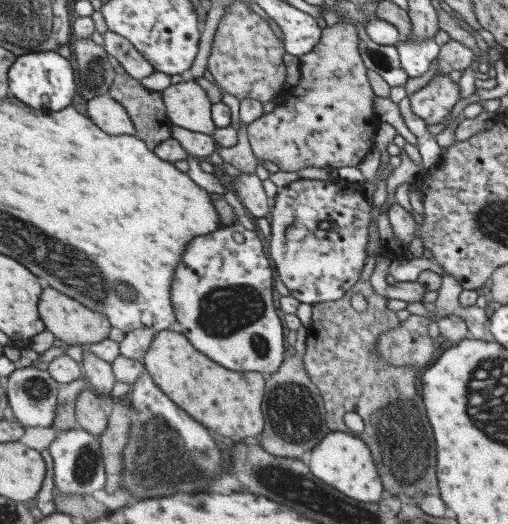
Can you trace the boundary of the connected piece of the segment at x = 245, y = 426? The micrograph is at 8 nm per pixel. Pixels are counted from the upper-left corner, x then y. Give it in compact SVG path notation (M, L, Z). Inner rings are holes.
M170 330L156 332L141 361L146 373L154 385L158 387L158 390L166 397L170 397L180 409L184 409L192 419L196 419L198 423L202 423L210 431L214 431L222 437L230 437L232 441L244 439L244 437L254 437L262 431L260 401L262 401L262 393L264 393L262 391L265 383L263 375L257 372L234 373L234 371L226 371L224 367L216 365L214 361L210 361L202 353L198 353L185 335Z

